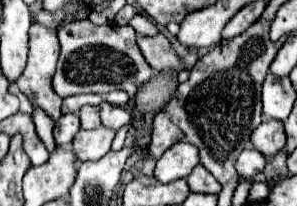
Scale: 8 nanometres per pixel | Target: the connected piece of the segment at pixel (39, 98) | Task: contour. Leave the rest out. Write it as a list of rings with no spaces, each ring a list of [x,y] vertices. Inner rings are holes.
[[[33,23],[29,29],[29,61],[21,79],[17,81],[21,93],[25,93],[33,107],[41,107],[53,121],[61,115],[61,97],[51,89],[51,77],[55,73],[59,57],[57,29],[47,29]]]

